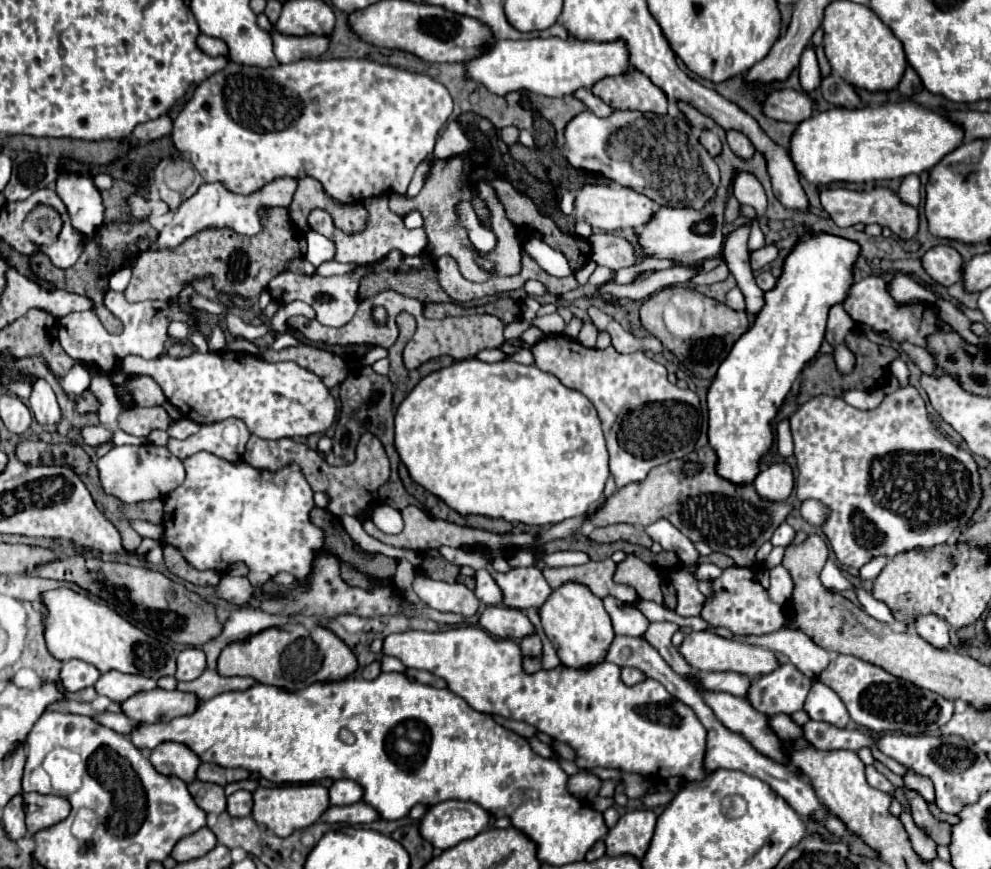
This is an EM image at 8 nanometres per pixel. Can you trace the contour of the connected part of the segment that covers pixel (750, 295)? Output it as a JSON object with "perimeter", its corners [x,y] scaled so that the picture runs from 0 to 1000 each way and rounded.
{"perimeter":[[[758,257],[746,259],[742,266],[738,266],[732,275],[730,296],[734,300],[736,312],[740,314],[744,330],[752,339],[754,346],[754,360],[764,362],[766,356],[770,356],[770,335],[764,330],[760,312],[756,307],[756,291],[754,291],[754,275],[756,275]]]}

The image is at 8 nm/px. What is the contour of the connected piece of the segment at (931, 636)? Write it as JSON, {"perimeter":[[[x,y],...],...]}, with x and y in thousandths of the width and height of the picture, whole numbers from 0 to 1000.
{"perimeter":[[[935,708],[935,710],[927,710],[923,715],[923,726],[943,747],[958,747],[960,745],[960,735],[958,735],[958,719],[943,710],[943,708]]]}

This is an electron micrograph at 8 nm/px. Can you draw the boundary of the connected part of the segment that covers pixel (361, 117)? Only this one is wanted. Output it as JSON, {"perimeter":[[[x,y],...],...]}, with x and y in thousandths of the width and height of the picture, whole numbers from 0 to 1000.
{"perimeter":[[[306,68],[306,70],[298,70],[298,72],[290,72],[290,75],[282,72],[280,77],[269,77],[269,79],[241,75],[237,70],[231,70],[227,79],[213,86],[197,102],[195,112],[187,119],[187,123],[183,125],[183,130],[177,137],[173,160],[175,160],[175,167],[179,174],[191,174],[191,183],[195,185],[197,194],[203,199],[207,211],[221,208],[223,213],[229,213],[229,217],[233,217],[233,222],[253,224],[253,222],[259,222],[261,217],[265,217],[265,213],[269,213],[282,204],[298,204],[298,206],[316,204],[326,213],[326,217],[332,227],[336,227],[338,231],[342,231],[346,236],[356,236],[358,231],[370,231],[370,229],[382,227],[386,222],[409,224],[421,190],[437,174],[443,148],[453,137],[455,128],[457,128],[457,114],[451,107],[451,102],[447,98],[443,98],[443,93],[439,93],[431,86],[413,84],[413,82],[384,75],[384,72],[378,72],[372,68],[338,68],[338,70]]]}

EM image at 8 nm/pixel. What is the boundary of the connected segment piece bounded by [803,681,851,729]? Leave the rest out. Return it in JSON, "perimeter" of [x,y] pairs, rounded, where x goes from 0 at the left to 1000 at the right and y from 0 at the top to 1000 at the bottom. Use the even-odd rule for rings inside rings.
{"perimeter":[[[828,784],[820,786],[810,816],[816,823],[816,827],[832,830],[832,832],[839,832],[847,839],[853,839],[859,830],[847,800],[841,793],[837,793],[835,788],[830,788]]]}

